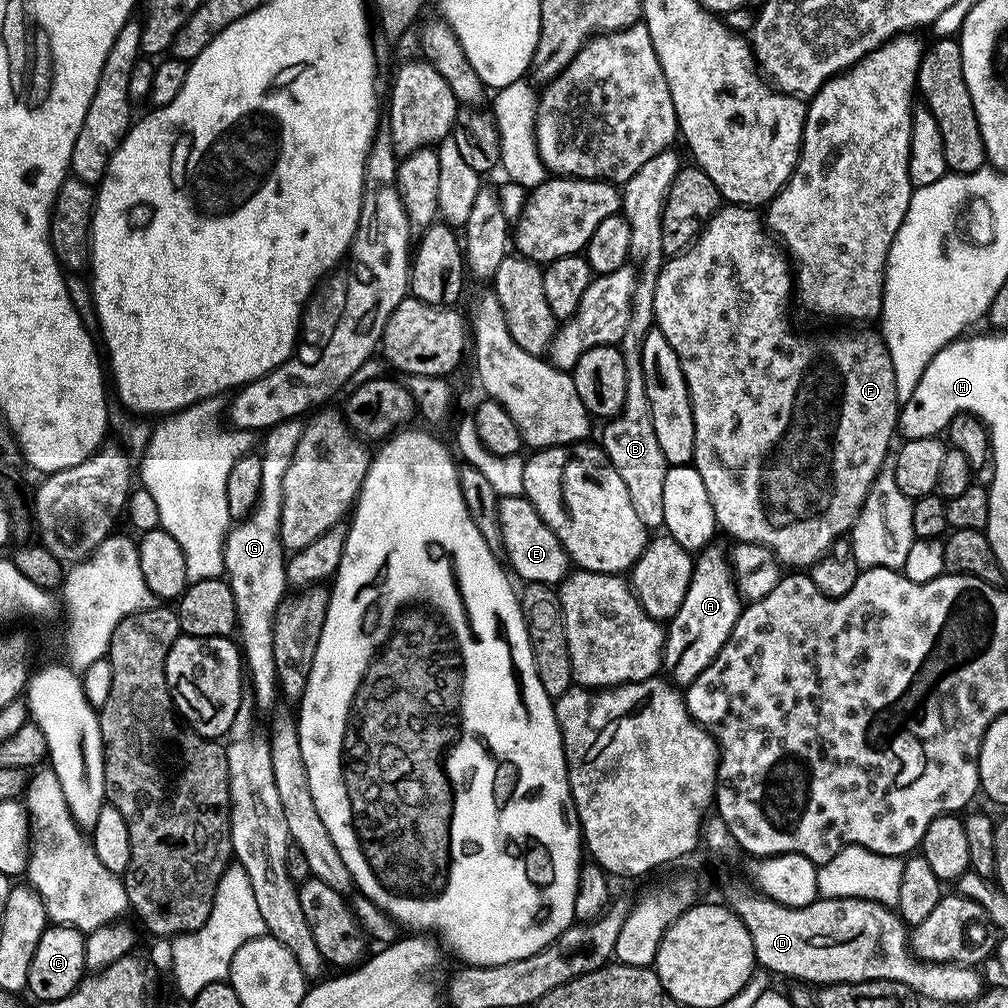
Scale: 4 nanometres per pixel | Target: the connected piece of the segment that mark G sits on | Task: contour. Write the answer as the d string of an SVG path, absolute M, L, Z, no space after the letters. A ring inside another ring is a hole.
M299 419L285 420L267 429L264 440L262 462L262 486L260 503L251 511L252 518L246 524L231 529L224 542L224 572L232 587L236 603L239 647L246 657L246 668L250 673L250 692L262 707L268 708L278 692L278 673L274 662L272 645L272 620L276 607L286 595L284 589L284 555L286 549L280 543L280 515L284 505L284 479L286 470L294 458L294 450L300 441L302 424Z

